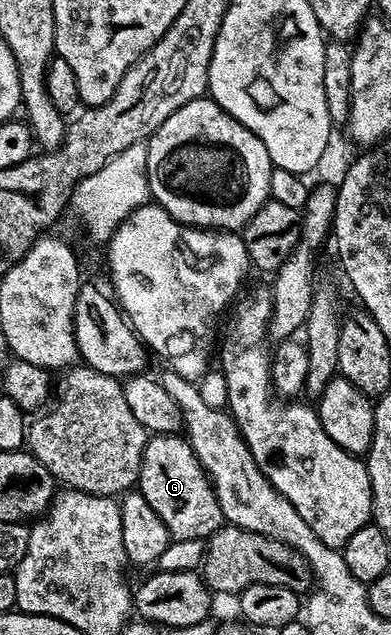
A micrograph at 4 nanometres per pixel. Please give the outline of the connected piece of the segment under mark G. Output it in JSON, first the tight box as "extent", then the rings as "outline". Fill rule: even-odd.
{"extent":[138,433,225,540],"outline":[[[157,433],[149,436],[140,464],[138,491],[146,503],[154,507],[158,519],[166,523],[171,540],[207,539],[225,524],[212,483],[183,435]]]}

